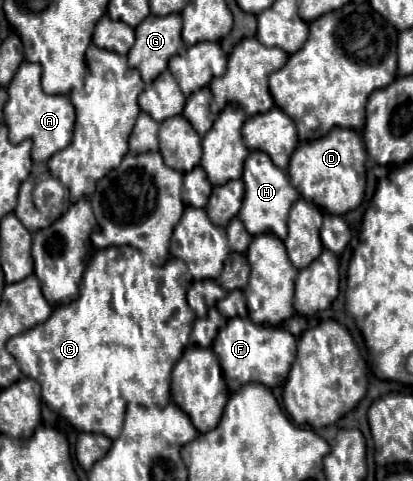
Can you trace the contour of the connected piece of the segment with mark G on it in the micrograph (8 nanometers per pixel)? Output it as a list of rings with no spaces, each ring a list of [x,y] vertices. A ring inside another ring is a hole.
[[[147,16],[135,28],[135,44],[131,46],[127,60],[141,72],[145,84],[151,84],[165,68],[171,56],[179,54],[185,44],[181,40],[181,16]]]

